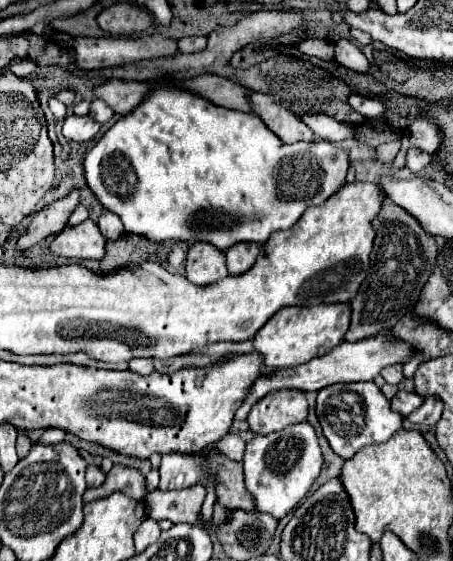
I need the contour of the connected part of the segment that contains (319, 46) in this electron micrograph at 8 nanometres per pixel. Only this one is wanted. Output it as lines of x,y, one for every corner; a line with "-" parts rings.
309,39
309,41
303,41
299,43
299,49
305,53
305,55
313,55
313,57
319,57
319,59
333,59
333,45
327,43
327,41
319,41
319,39

